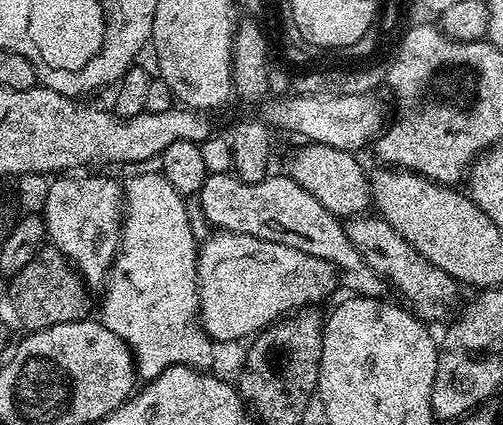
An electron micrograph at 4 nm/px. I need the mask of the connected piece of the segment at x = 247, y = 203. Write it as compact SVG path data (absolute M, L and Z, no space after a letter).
M209 174L200 187L199 200L200 212L213 224L213 229L246 234L302 250L302 254L330 262L342 277L343 287L345 284L349 288L349 293L377 298L385 295L384 277L376 273L355 249L344 233L341 217L326 210L314 194L306 194L306 190L302 190L302 186L298 186L298 182L291 180L287 174L269 174L253 184L242 183L235 174Z

